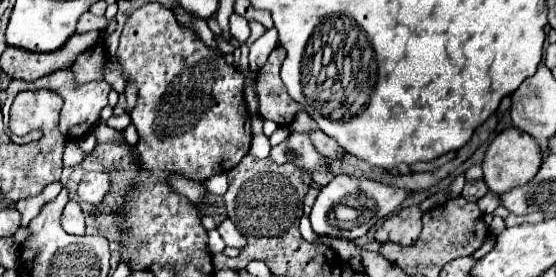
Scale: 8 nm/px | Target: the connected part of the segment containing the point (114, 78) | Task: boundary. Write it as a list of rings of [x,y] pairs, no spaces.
[[[116,61],[104,65],[104,79],[112,85],[112,89],[116,89],[118,93],[124,91],[126,87],[126,79],[124,79],[124,71],[120,69],[120,65],[116,65]]]

